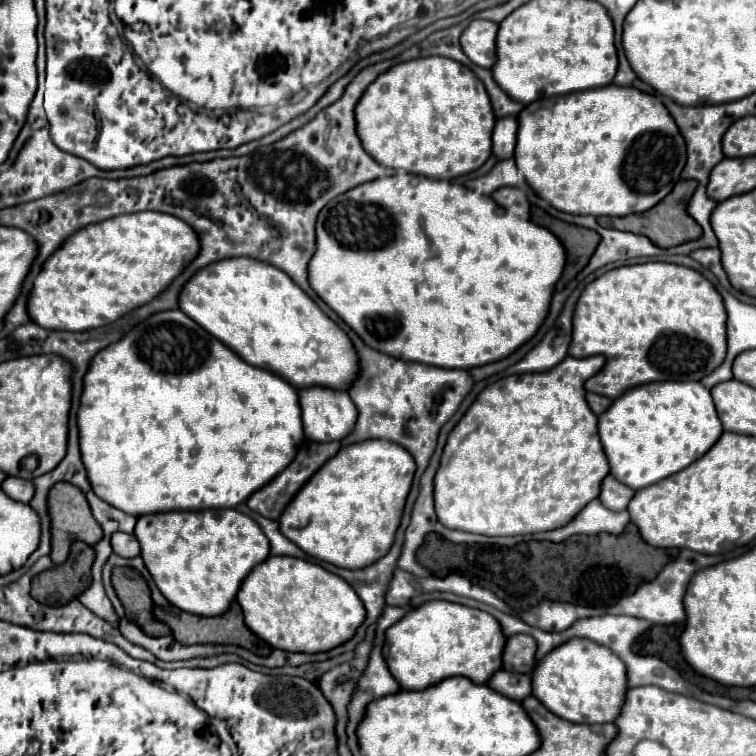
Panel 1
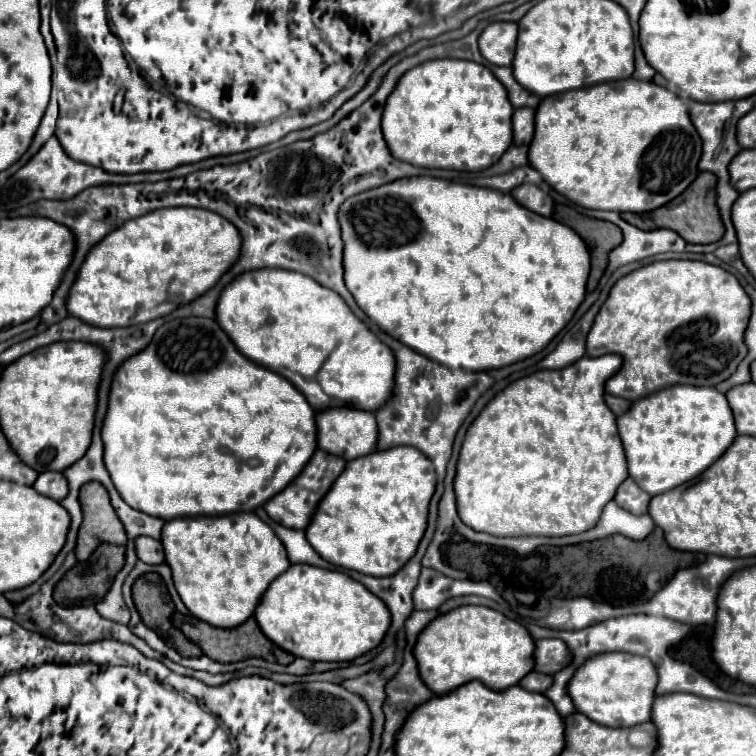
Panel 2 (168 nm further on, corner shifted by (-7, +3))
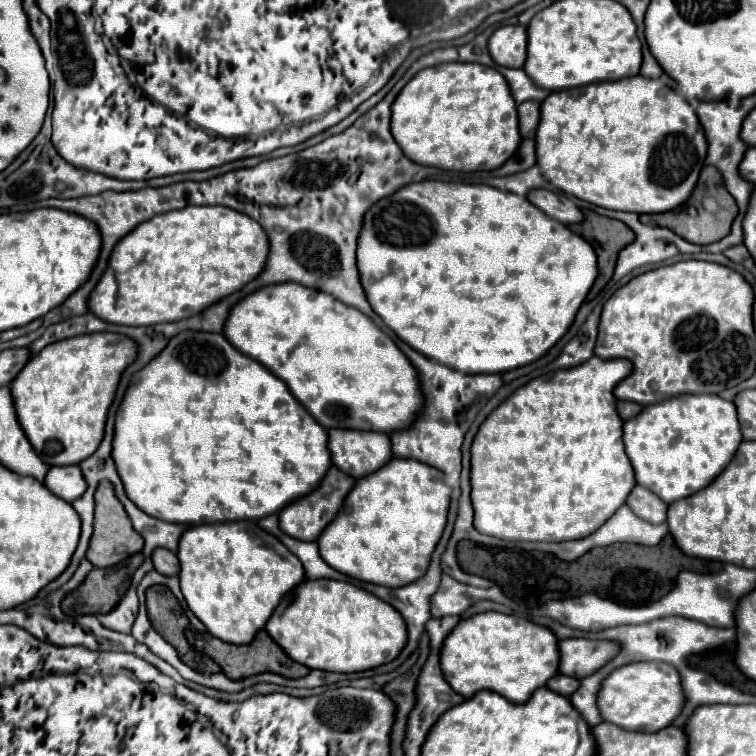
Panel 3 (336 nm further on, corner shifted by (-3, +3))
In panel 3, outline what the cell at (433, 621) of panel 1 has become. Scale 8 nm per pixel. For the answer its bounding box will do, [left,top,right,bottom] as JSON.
[439,612,559,704]

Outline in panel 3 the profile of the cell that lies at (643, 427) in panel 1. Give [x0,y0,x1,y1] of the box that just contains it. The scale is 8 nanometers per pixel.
[623,394,743,504]

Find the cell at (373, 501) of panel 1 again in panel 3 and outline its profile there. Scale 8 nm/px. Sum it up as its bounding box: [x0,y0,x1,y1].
[317,458,451,586]

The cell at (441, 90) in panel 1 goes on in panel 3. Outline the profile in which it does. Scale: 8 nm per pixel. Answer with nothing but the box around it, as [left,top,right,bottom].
[391,62,521,172]

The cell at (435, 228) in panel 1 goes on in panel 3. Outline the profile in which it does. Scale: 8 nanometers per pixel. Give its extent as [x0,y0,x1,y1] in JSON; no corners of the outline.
[357,180,597,374]

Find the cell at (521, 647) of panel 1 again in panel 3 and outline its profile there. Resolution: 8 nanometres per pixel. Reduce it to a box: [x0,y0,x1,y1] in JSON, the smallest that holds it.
[559,638,611,678]

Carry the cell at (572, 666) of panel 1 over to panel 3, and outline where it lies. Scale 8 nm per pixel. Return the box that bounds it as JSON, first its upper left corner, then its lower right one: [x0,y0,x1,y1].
[597,662,683,732]

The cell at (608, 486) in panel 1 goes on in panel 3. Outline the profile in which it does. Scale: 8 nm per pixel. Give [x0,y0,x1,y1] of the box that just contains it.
[627,484,667,524]

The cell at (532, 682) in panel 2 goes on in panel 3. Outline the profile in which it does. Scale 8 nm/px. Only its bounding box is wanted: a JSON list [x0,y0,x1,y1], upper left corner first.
[547,674,579,696]

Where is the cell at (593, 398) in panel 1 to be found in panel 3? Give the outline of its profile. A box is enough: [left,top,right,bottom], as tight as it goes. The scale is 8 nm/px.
[617,402,643,420]

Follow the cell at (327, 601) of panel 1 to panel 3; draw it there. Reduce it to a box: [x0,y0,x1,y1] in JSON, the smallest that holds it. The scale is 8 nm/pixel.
[265,578,407,672]

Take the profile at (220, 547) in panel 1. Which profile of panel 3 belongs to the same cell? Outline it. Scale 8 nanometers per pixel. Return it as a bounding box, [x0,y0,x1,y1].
[177,520,305,644]

